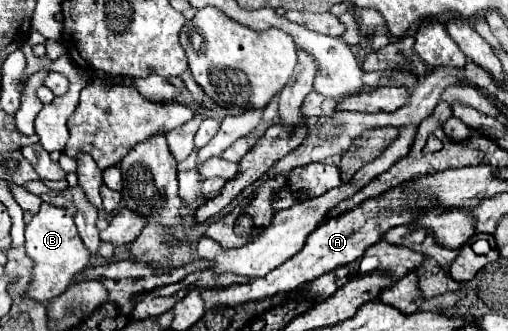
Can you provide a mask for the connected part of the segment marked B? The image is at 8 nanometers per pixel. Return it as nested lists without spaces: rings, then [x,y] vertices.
[[[41,203],[41,209],[37,215],[33,215],[31,223],[25,229],[25,249],[27,255],[35,261],[33,267],[33,279],[27,289],[27,297],[47,303],[53,297],[59,297],[75,279],[77,273],[81,273],[91,259],[91,253],[85,249],[77,225],[73,221],[75,209],[73,207],[55,207]]]

